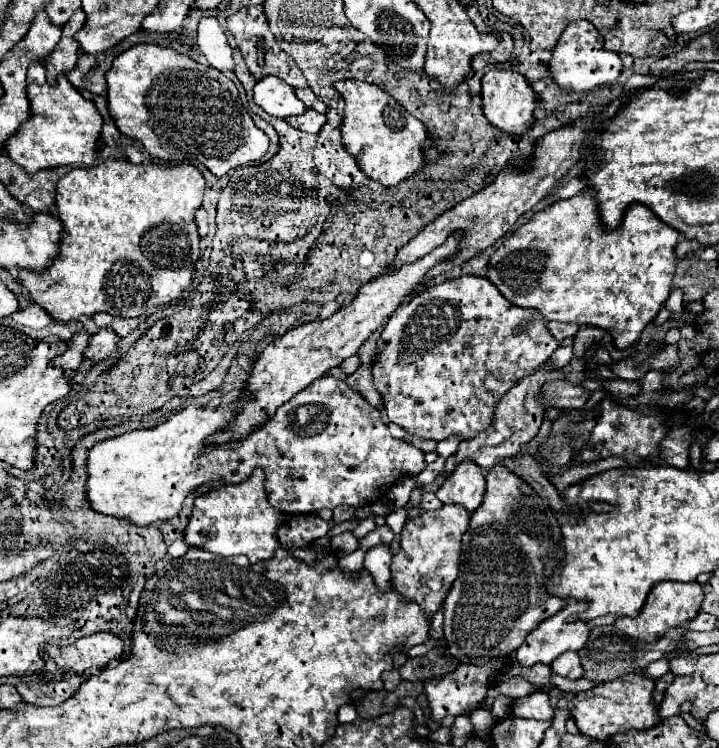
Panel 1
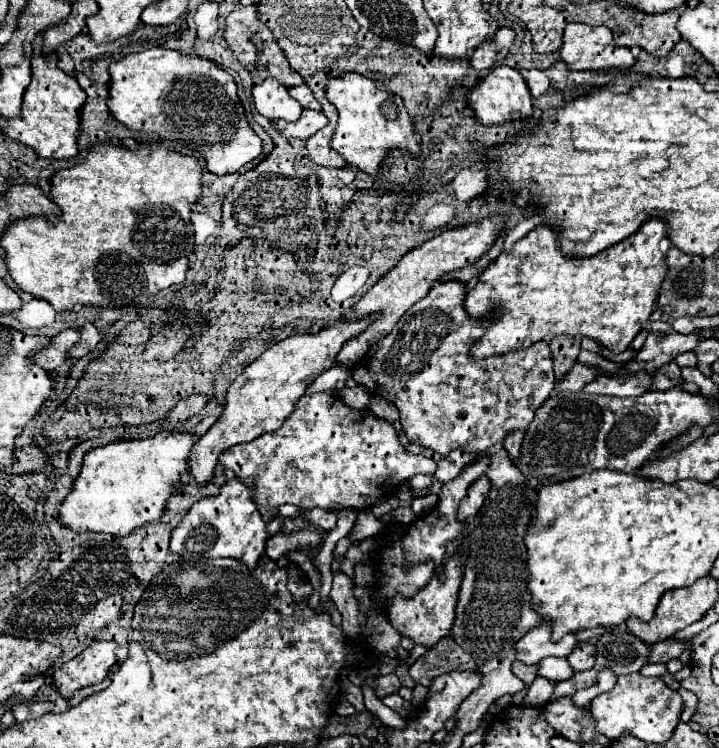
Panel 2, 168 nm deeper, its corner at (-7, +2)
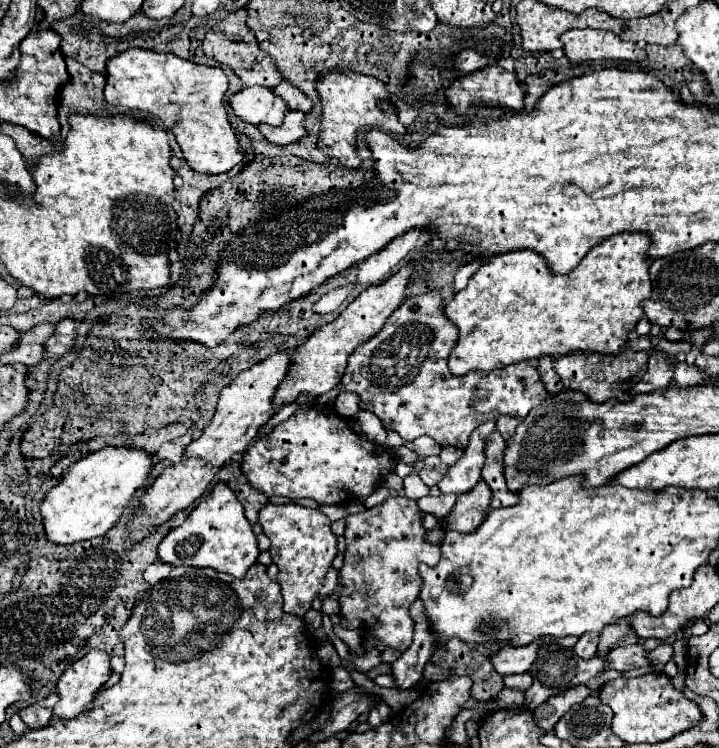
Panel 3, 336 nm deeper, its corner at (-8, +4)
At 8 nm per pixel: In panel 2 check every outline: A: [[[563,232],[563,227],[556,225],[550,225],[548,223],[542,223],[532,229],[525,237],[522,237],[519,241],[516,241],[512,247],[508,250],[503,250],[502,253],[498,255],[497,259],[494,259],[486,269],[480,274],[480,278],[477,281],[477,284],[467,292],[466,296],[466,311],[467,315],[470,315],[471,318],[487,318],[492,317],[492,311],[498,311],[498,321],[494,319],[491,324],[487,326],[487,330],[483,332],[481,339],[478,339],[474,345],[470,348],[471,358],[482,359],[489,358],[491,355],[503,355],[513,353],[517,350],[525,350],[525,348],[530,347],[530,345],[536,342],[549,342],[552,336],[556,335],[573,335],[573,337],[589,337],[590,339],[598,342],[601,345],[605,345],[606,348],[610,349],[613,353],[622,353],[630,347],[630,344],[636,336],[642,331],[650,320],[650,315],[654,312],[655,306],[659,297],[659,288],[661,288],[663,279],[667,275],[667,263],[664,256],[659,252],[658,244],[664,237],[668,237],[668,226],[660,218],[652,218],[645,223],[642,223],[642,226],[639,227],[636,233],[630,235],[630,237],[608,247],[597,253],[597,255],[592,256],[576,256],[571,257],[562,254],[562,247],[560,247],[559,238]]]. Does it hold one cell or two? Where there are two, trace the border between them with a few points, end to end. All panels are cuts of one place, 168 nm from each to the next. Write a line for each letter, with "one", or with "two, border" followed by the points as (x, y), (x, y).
A: one

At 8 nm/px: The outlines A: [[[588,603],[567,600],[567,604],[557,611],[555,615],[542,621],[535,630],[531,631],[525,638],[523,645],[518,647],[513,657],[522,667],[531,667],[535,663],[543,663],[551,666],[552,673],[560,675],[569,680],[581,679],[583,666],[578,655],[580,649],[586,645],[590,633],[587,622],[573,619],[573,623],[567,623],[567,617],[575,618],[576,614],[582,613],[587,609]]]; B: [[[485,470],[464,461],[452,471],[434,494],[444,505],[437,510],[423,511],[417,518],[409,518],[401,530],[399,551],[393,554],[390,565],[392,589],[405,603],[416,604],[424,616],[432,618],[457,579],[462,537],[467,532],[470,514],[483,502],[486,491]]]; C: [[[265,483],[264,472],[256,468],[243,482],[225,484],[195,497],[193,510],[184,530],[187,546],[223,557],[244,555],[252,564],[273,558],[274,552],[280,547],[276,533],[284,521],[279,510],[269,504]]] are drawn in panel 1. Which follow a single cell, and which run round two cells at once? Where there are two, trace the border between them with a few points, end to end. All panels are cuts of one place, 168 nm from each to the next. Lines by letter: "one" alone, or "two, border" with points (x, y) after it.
A: two, border (577, 652), (575, 650), (562, 652), (549, 664)
B: two, border (444, 504), (460, 504), (470, 513)
C: one

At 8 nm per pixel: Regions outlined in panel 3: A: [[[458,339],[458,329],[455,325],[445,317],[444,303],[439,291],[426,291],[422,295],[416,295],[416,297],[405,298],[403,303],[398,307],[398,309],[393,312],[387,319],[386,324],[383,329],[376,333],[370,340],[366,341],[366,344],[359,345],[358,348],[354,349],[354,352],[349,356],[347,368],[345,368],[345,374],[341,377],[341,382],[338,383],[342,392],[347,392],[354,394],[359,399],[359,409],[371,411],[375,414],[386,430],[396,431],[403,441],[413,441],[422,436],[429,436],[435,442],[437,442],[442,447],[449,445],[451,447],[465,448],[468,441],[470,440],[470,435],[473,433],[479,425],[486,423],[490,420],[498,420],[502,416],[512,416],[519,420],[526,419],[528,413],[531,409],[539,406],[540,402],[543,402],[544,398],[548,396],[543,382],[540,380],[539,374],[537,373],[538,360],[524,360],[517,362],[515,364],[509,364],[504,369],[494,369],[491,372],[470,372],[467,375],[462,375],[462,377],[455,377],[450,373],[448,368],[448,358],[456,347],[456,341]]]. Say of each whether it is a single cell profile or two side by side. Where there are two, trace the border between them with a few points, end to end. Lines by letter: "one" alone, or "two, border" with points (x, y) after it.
A: one

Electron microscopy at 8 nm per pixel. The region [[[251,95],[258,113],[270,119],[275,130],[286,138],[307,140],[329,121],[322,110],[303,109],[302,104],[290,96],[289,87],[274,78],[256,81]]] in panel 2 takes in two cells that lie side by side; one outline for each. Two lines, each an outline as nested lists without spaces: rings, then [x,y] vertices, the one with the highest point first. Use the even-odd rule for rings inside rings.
[[[274,78],[256,81],[251,95],[253,106],[258,113],[272,122],[277,120],[293,122],[302,115],[302,104],[290,96],[289,87],[283,86],[283,83]]]
[[[303,109],[298,120],[293,122],[277,120],[273,122],[273,127],[286,138],[307,140],[311,135],[323,129],[328,121],[329,119],[322,113],[322,110]]]

